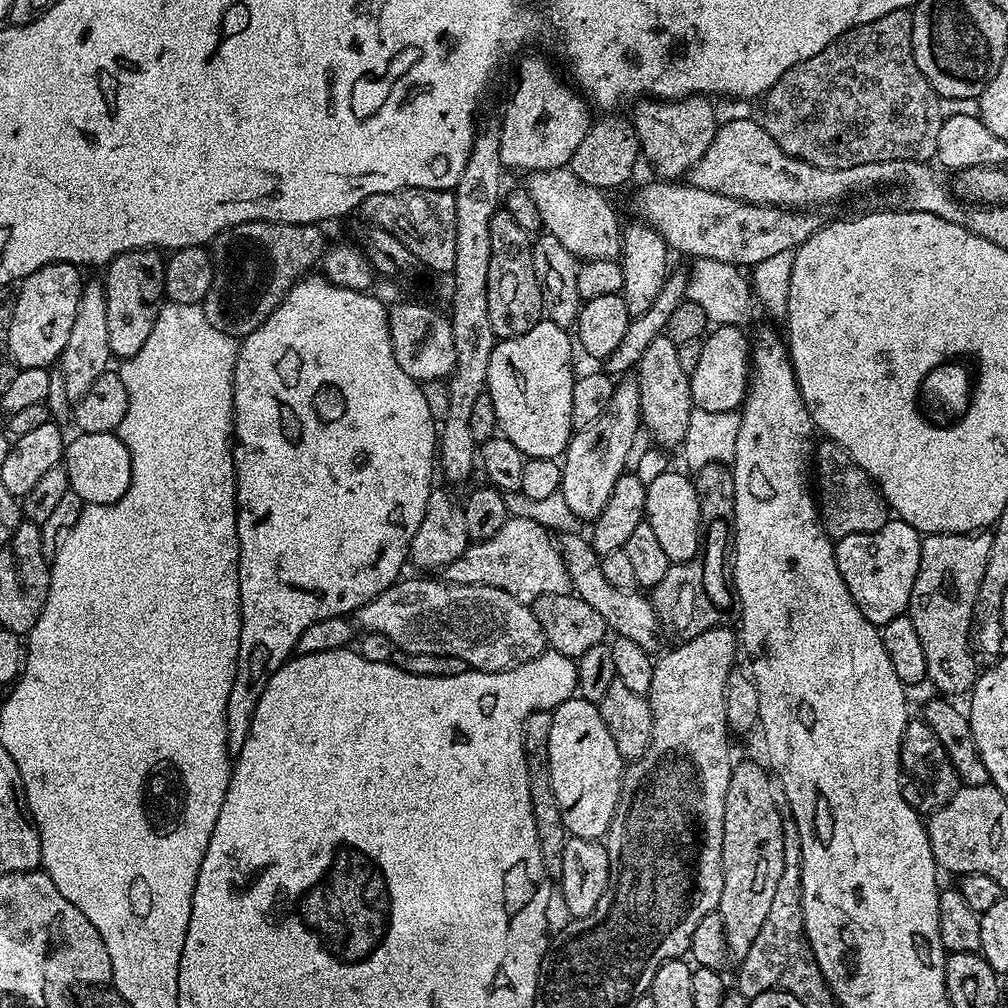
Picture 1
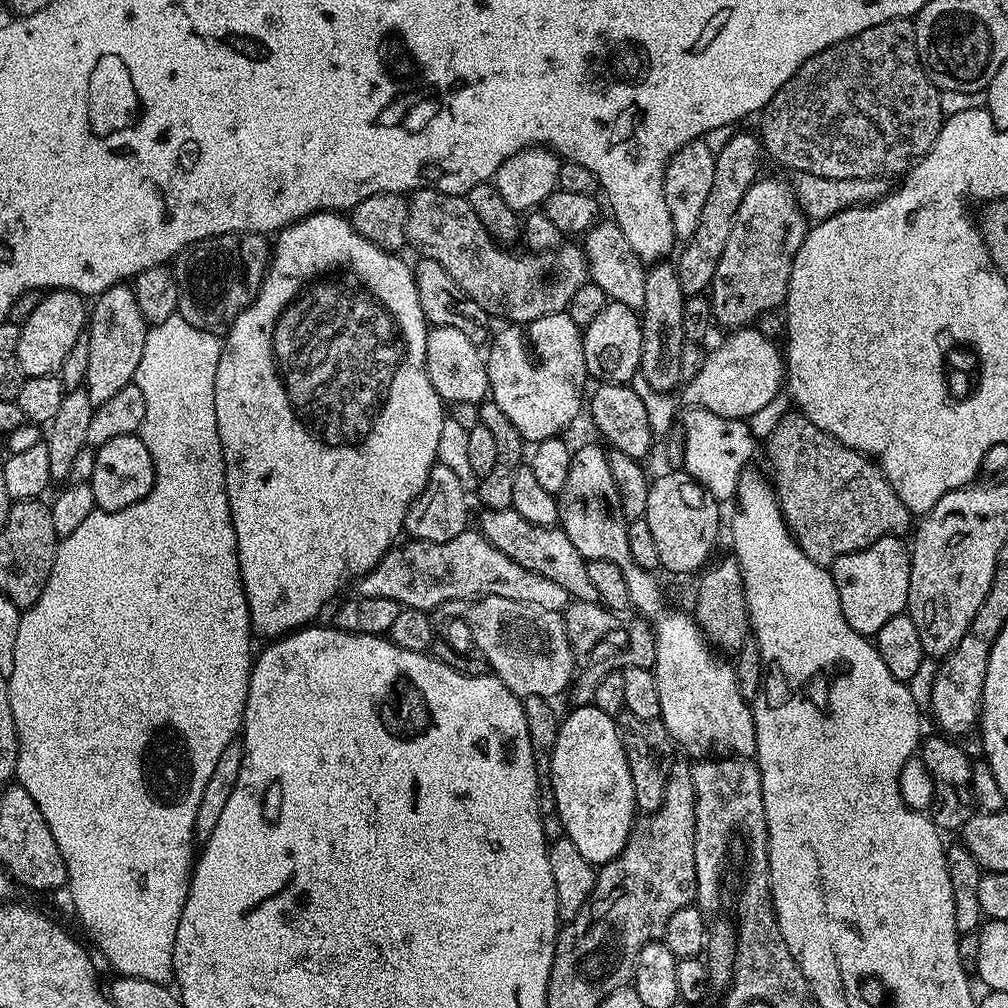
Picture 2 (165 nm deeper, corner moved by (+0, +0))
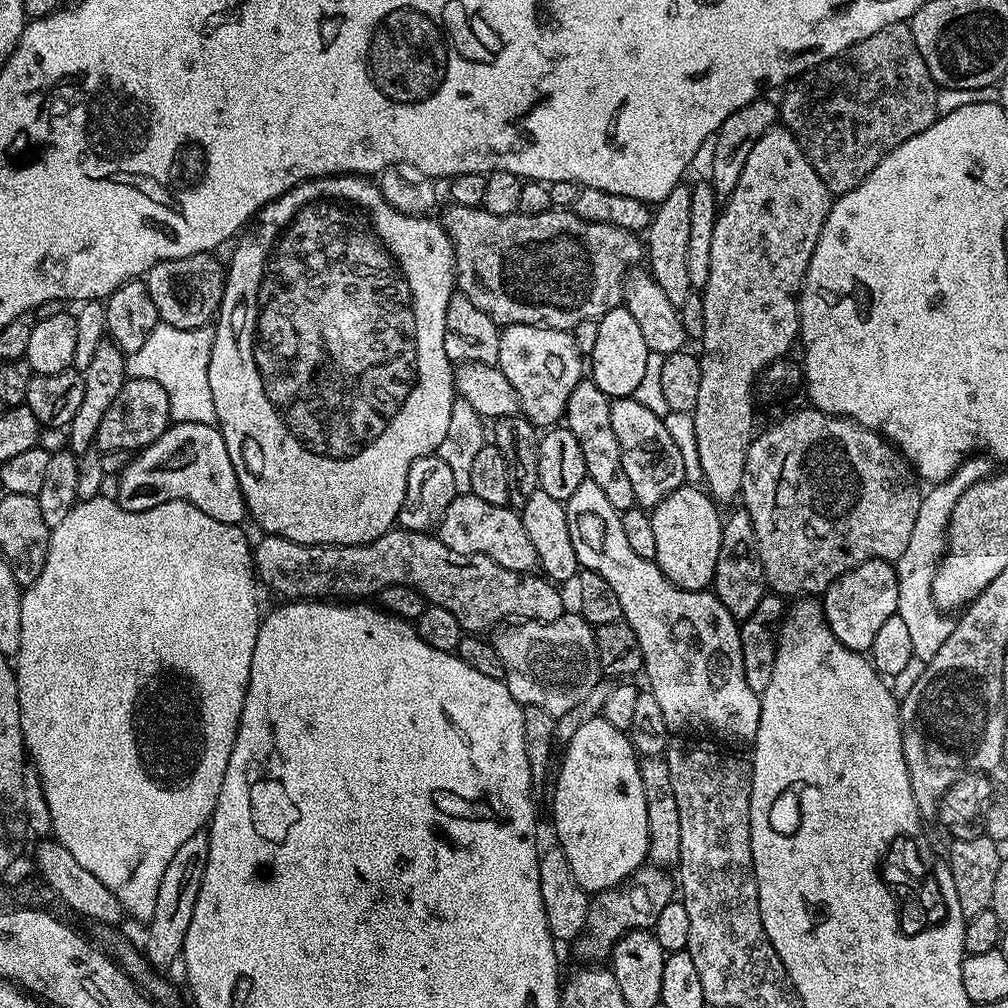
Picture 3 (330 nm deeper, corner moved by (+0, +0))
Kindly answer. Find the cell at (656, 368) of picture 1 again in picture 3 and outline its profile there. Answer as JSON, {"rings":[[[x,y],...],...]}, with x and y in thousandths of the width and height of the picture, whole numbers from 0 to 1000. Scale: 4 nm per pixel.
{"rings":[[[676,181],[661,196],[655,199],[647,211],[647,219],[641,231],[641,266],[653,284],[661,288],[661,296],[674,304],[688,289],[685,272],[681,269],[681,248],[685,242],[685,192],[686,186]]]}

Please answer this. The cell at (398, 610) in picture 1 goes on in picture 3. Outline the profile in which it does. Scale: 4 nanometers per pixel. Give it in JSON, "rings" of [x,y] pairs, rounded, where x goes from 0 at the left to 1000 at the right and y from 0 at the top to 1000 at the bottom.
{"rings":[[[561,606],[559,611],[549,615],[504,617],[496,625],[492,632],[487,632],[486,638],[494,645],[494,653],[498,653],[500,658],[500,678],[503,679],[506,688],[510,688],[510,692],[520,702],[538,700],[538,704],[546,709],[558,710],[563,704],[573,701],[581,688],[597,674],[588,620],[580,617],[578,611],[570,606]]]}

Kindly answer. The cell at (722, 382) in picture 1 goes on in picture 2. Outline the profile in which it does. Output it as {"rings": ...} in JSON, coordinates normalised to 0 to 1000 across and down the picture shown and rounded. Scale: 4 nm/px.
{"rings":[[[743,323],[725,328],[706,349],[699,352],[696,366],[685,378],[680,380],[676,388],[682,404],[698,405],[712,413],[722,416],[740,417],[744,411],[756,407],[757,403],[766,399],[777,386],[780,377],[780,357],[771,345],[772,341],[755,331],[749,324]]]}

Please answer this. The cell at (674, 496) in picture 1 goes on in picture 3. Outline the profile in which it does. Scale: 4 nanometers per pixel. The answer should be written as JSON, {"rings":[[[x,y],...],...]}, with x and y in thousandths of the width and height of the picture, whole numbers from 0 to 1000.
{"rings":[[[680,482],[669,486],[651,503],[646,505],[647,521],[649,522],[650,560],[657,569],[671,583],[679,583],[682,587],[697,587],[705,580],[708,565],[712,558],[712,546],[716,542],[716,511],[710,506],[711,499],[694,482]]]}

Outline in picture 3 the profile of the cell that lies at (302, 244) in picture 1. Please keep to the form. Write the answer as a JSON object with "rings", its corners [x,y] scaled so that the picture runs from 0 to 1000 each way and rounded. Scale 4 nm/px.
{"rings":[[[197,250],[185,256],[158,258],[145,272],[145,281],[149,288],[149,296],[153,296],[153,304],[157,304],[157,312],[162,320],[188,327],[209,322],[213,318],[222,291],[224,266],[214,259],[213,253]]]}

